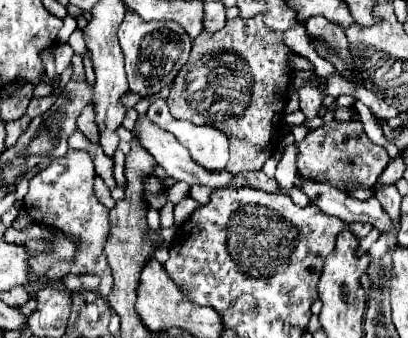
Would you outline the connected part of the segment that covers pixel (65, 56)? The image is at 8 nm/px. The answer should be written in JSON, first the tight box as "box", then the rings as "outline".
{"box":[55,44,73,74],"outline":[[[69,44],[57,46],[57,50],[55,50],[55,66],[57,66],[57,74],[61,74],[61,72],[71,64],[71,56],[73,56],[73,48],[71,48]]]}

